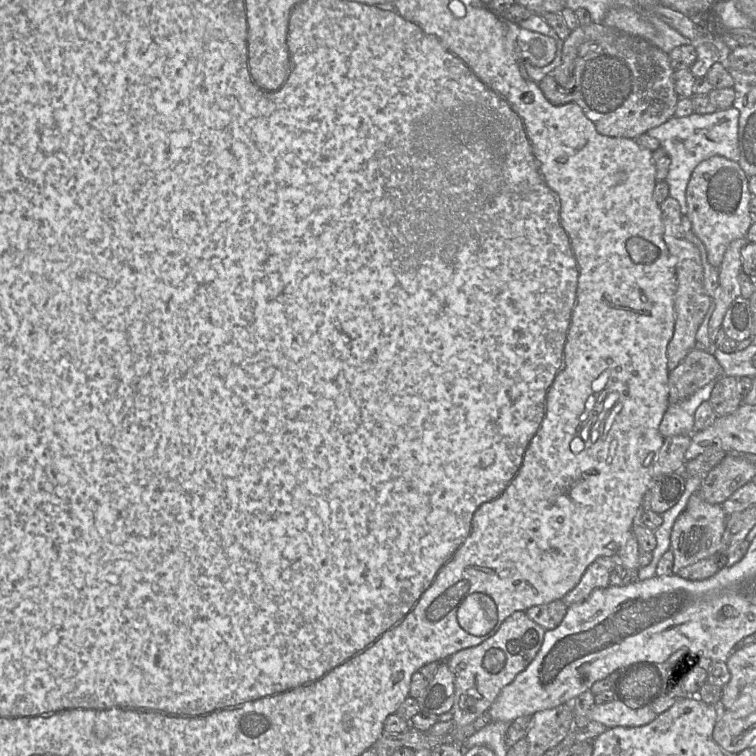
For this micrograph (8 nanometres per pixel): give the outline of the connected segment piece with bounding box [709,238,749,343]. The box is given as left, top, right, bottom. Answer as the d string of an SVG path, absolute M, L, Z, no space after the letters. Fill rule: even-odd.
M747 238L732 241L719 268L719 286L714 297L715 310L709 321L709 337L712 343L729 306L741 296L739 285L739 273L742 271L741 249L747 243L749 243Z

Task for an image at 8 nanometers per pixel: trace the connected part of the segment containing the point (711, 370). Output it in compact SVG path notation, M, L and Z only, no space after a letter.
M694 348L668 373L668 401L679 403L723 375L722 367L708 351Z

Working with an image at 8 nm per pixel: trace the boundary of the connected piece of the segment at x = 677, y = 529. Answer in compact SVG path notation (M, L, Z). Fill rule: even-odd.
M699 492L691 495L684 511L674 522L671 531L670 550L674 555L674 575L677 575L680 569L702 559L711 558L717 553L727 517L721 505L706 502Z

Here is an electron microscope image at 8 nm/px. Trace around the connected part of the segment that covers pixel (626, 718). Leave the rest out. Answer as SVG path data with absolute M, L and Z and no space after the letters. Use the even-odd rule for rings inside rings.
M622 699L595 704L587 715L587 718L613 727L639 727L652 722L658 715L653 711L651 704L639 708L632 708L626 705Z

